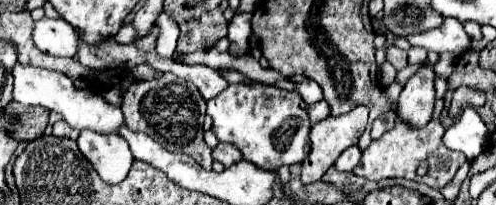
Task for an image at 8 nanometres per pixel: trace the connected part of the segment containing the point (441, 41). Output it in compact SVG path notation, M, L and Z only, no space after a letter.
M445 19L443 25L437 29L429 29L417 35L407 35L407 41L411 45L419 45L435 53L443 53L443 51L463 53L469 49L469 43L471 43L463 25L457 19Z

